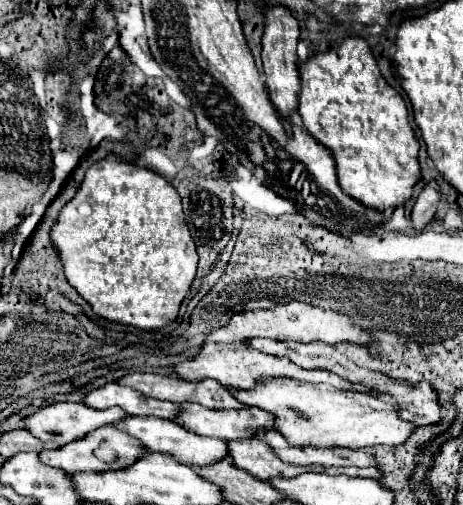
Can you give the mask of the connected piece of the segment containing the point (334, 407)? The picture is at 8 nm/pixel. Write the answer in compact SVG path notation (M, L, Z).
M270 378L268 382L260 382L260 386L256 386L256 390L232 390L230 392L236 394L236 398L248 406L260 406L272 414L276 414L276 426L280 426L280 432L284 434L284 438L296 446L322 446L322 448L366 448L366 446L400 446L404 444L412 430L414 424L406 422L398 416L400 406L396 402L388 402L386 398L372 398L368 394L360 394L360 392L352 392L352 390L334 390L328 384L302 384L302 382L294 382L294 380L286 380L286 378Z

